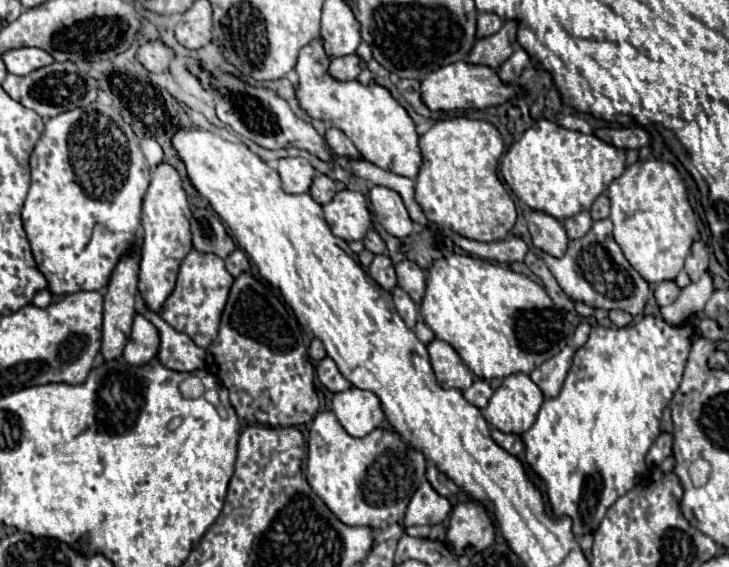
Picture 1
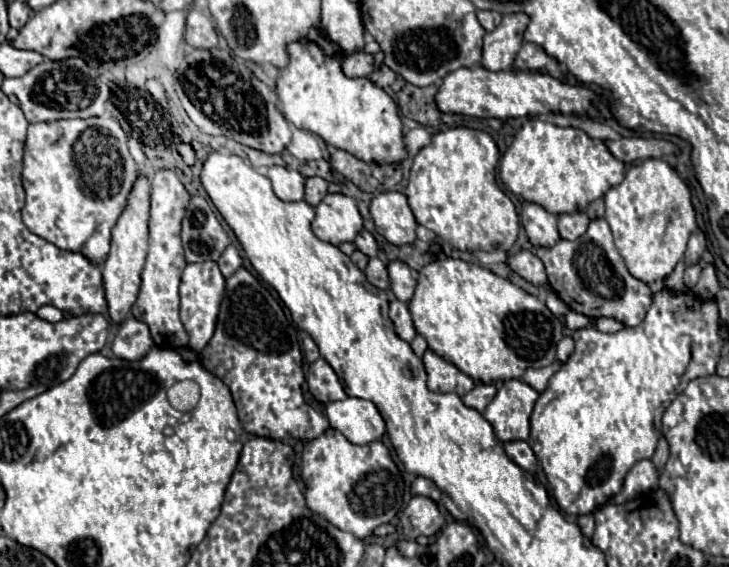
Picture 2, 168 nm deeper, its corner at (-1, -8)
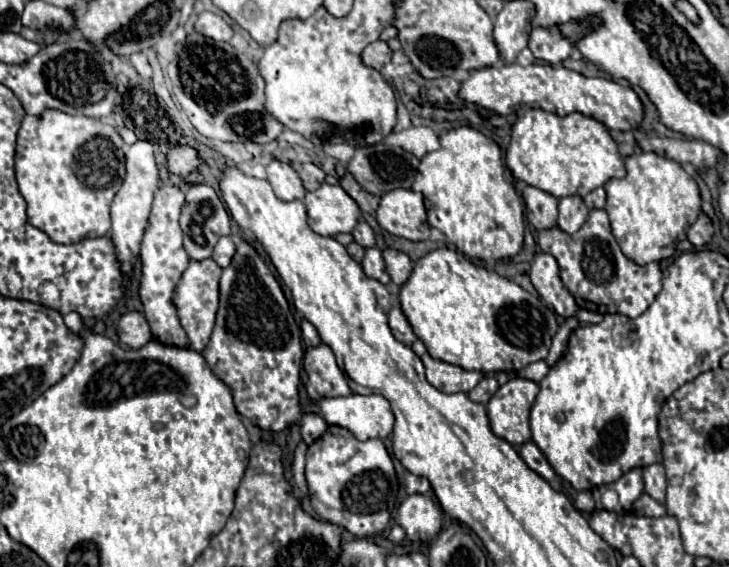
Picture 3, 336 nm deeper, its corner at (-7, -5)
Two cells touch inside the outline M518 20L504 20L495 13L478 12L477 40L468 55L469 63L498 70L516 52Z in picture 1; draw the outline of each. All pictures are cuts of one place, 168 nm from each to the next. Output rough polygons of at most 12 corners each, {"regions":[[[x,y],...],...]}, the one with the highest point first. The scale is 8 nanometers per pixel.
{"regions":[[[478,12],[477,38],[488,37],[503,27],[495,13]],[[518,20],[477,38],[466,61],[498,70],[517,50]]]}

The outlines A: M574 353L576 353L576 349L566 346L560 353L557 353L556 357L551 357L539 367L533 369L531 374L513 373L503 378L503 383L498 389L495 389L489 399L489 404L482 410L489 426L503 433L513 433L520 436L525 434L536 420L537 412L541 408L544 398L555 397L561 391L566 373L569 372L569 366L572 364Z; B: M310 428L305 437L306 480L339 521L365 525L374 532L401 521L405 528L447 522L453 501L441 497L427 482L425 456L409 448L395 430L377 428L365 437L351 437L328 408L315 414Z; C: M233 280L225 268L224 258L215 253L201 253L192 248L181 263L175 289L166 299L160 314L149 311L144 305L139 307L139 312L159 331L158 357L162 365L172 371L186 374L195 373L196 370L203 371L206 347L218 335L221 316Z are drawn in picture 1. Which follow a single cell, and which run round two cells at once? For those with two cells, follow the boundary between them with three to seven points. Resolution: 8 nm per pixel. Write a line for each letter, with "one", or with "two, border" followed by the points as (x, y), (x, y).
A: two, border (529, 374), (528, 376), (544, 397)
B: two, border (425, 480), (410, 497), (404, 511), (403, 520)
C: two, border (160, 314), (175, 329), (184, 332), (199, 346), (205, 348)

